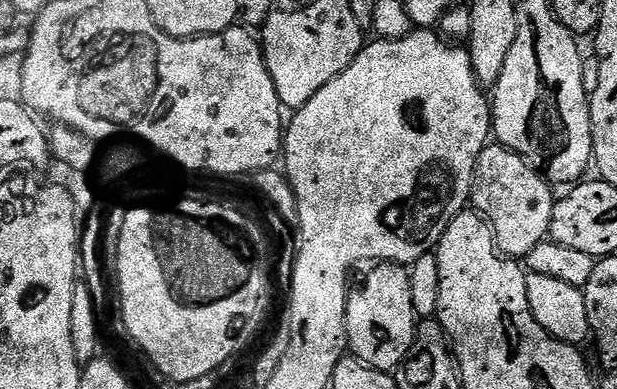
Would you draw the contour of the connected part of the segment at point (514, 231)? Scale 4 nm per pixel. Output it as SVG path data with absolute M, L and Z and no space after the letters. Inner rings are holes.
M498 142L488 143L479 156L479 161L475 167L475 187L473 189L473 208L479 215L487 219L493 234L495 235L495 245L499 251L508 258L526 258L545 239L548 239L551 230L551 219L555 209L557 199L552 185L548 184L531 165L518 156L513 150L503 147Z

